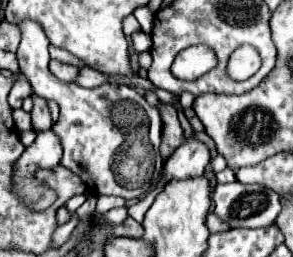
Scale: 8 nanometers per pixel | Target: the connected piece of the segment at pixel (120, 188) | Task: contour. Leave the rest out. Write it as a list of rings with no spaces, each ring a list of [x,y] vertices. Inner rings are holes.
[[[22,19],[16,23],[22,33],[22,41],[18,47],[18,63],[22,73],[28,77],[32,89],[36,95],[44,95],[46,99],[54,99],[60,105],[60,119],[54,123],[52,131],[58,135],[64,155],[62,165],[80,175],[84,181],[90,177],[90,183],[98,195],[114,195],[122,199],[142,197],[152,189],[152,179],[158,179],[162,171],[162,157],[160,157],[160,141],[162,141],[162,117],[160,111],[152,105],[148,105],[146,99],[142,99],[134,89],[130,87],[118,87],[104,83],[94,89],[84,89],[74,83],[64,83],[56,79],[48,69],[48,45],[46,33],[42,31],[40,23],[34,23],[32,19]]]

